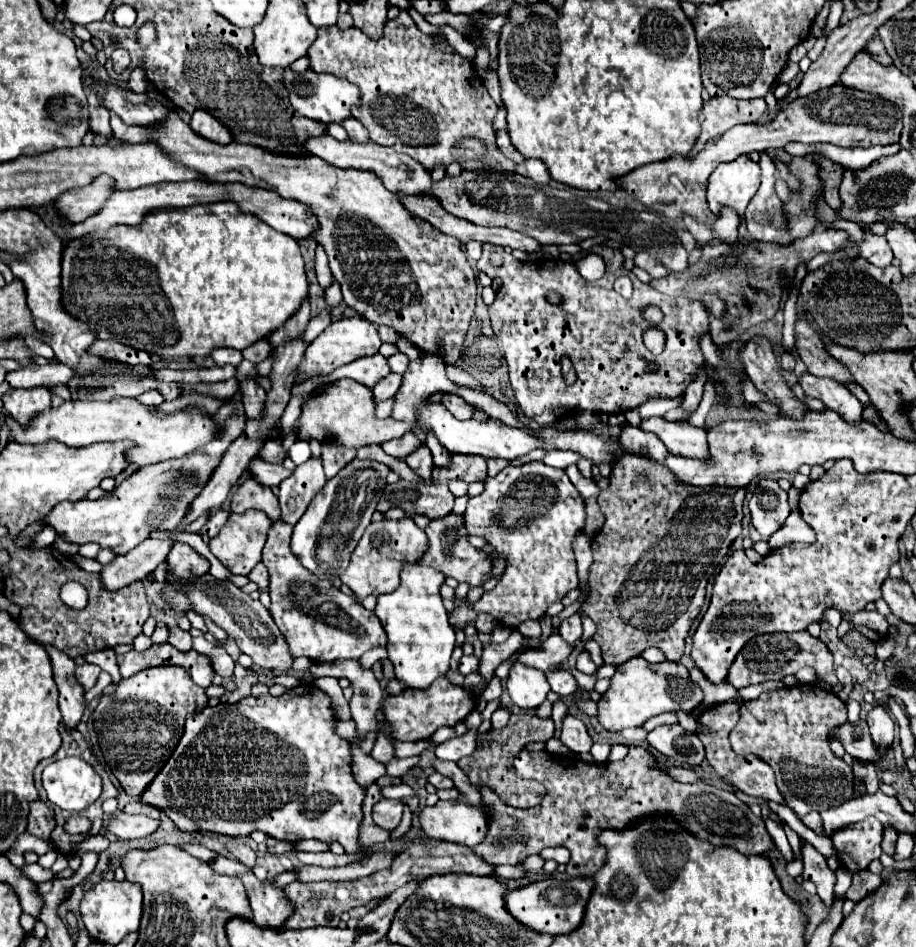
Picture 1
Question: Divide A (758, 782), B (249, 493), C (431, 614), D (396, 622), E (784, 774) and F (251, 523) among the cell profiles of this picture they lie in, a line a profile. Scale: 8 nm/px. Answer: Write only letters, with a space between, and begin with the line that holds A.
A
B
C D
E
F

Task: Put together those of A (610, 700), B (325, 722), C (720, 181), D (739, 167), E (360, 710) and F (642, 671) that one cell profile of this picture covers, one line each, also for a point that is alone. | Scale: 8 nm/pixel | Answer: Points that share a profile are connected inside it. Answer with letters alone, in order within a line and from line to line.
A F
B
C D
E

